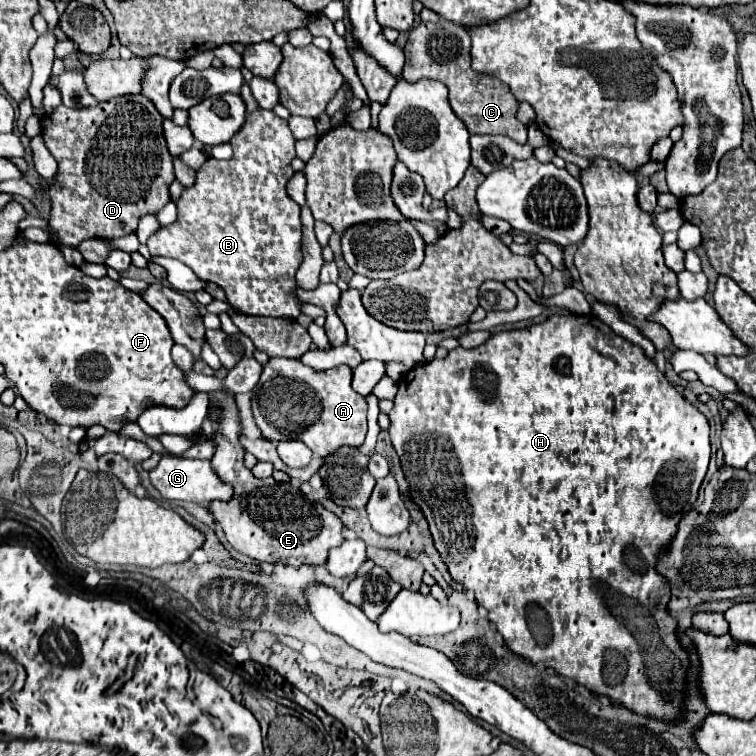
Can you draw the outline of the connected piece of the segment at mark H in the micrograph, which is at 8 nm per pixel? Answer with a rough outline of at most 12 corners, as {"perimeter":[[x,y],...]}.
{"perimeter":[[599,318],[399,380],[453,580],[677,718],[707,416]]}

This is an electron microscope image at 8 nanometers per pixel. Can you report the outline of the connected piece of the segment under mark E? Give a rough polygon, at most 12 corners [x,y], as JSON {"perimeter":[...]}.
{"perimeter":[[231,394],[211,440],[233,488],[211,502],[227,542],[259,562],[325,564],[341,520],[299,486],[243,464]]}

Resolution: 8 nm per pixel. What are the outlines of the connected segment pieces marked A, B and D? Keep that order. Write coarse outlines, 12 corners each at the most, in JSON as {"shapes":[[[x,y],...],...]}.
{"shapes":[[[271,358],[253,388],[263,438],[325,458],[361,446],[351,368]],[[255,110],[149,240],[251,316],[297,318],[295,138]],[[143,94],[43,118],[61,244],[121,238],[171,200]]]}

